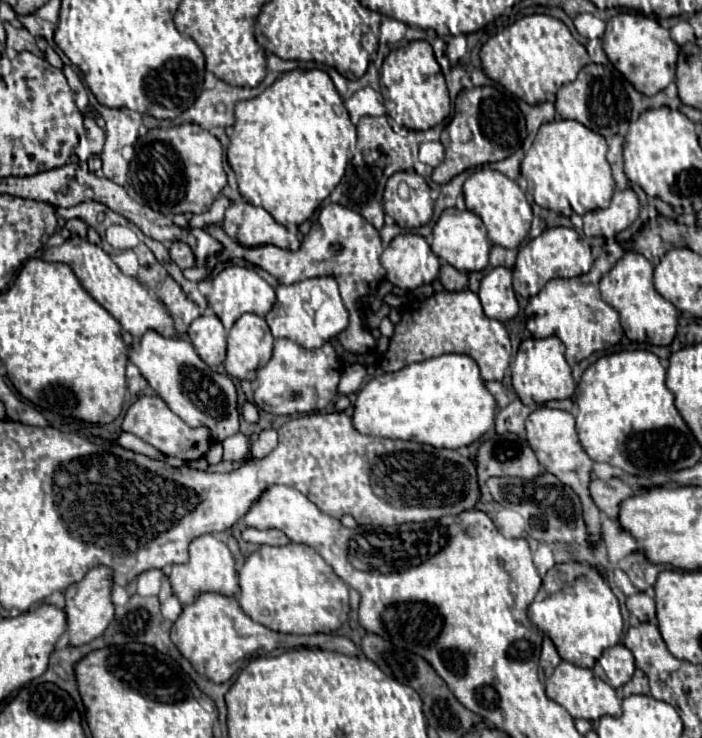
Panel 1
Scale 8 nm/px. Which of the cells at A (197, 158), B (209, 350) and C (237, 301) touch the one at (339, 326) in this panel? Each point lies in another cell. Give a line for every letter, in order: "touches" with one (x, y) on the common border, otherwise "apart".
A: apart
B: apart
C: touches (273, 304)

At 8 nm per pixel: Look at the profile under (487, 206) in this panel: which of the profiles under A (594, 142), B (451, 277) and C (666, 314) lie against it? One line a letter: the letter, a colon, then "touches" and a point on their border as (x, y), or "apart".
A: touches (526, 193)
B: apart
C: apart

